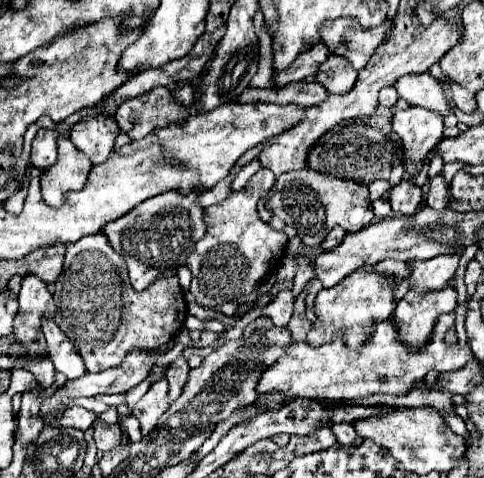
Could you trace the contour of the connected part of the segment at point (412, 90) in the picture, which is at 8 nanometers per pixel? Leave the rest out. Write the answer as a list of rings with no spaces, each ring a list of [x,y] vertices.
[[[428,72],[402,76],[396,82],[396,90],[398,90],[400,98],[404,98],[410,106],[422,106],[440,116],[454,114],[452,104],[448,102],[446,94],[442,92],[440,82],[434,76],[430,76]]]

